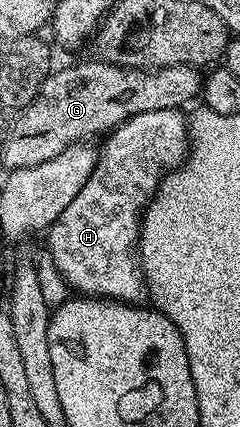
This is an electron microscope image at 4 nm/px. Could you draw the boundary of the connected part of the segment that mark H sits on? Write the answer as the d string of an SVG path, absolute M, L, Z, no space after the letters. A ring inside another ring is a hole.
M158 110L157 112L141 112L129 121L122 122L106 139L103 150L98 151L95 167L85 180L85 188L73 196L73 201L61 216L46 231L46 253L53 260L60 279L72 286L79 296L105 298L128 304L142 303L145 298L145 283L143 271L137 261L139 245L139 227L143 211L151 203L155 191L159 188L166 174L183 165L189 153L189 122L184 111Z

